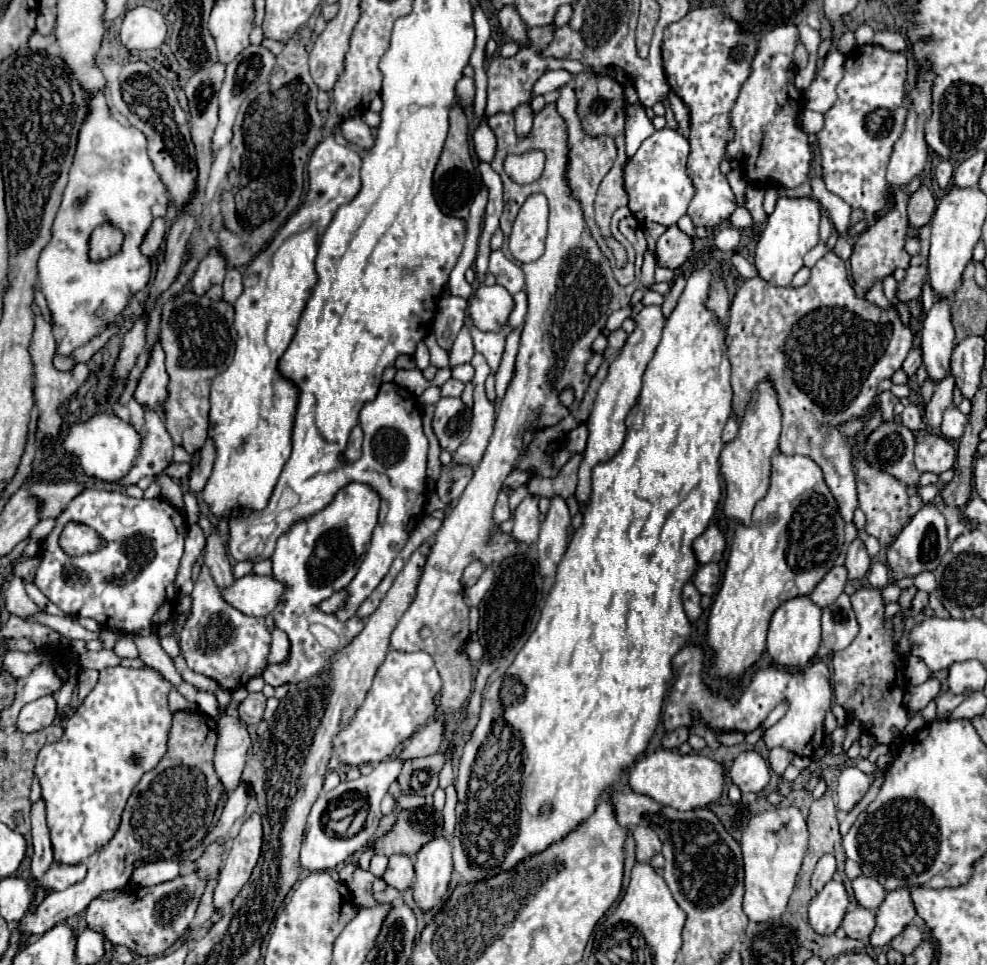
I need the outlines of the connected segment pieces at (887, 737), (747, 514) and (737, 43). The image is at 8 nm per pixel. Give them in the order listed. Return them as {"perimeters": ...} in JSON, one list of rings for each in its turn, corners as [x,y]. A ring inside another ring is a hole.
{"perimeters":[[[[857,589],[851,595],[851,607],[855,611],[859,633],[853,643],[833,653],[833,683],[835,699],[845,707],[845,711],[859,719],[861,727],[871,733],[879,743],[889,745],[893,741],[893,731],[903,731],[909,715],[903,709],[903,665],[897,659],[895,645],[891,641],[891,621],[883,621],[883,599],[879,589]]],[[[761,383],[755,389],[753,401],[749,403],[749,409],[745,417],[741,419],[737,439],[727,443],[721,451],[721,475],[725,479],[725,503],[723,513],[727,519],[733,519],[743,525],[751,525],[751,513],[755,503],[765,497],[769,491],[769,475],[771,475],[771,455],[777,451],[779,445],[779,433],[781,433],[781,409],[777,403],[777,395],[773,385]]],[[[703,5],[665,29],[661,49],[667,83],[687,105],[691,121],[687,175],[695,187],[695,195],[687,207],[687,215],[695,227],[713,229],[735,211],[735,197],[727,177],[719,171],[719,163],[725,159],[729,137],[733,137],[733,129],[729,129],[729,105],[733,105],[745,77],[749,77],[749,61],[757,51],[757,37],[741,31],[733,21],[721,21],[719,5]]]]}

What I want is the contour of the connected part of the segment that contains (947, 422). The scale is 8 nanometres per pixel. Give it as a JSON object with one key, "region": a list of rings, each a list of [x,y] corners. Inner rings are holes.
{"region":[[[949,407],[943,415],[943,423],[941,423],[941,433],[947,439],[959,439],[963,435],[963,429],[967,425],[967,415],[963,415],[957,407]]]}

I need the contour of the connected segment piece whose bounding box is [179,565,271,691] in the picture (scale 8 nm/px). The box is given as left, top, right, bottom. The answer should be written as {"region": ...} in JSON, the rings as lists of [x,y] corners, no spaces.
{"region":[[[207,565],[201,567],[201,573],[191,591],[191,599],[193,605],[189,617],[179,633],[181,655],[185,657],[189,669],[215,679],[227,691],[245,687],[249,679],[261,675],[267,667],[267,655],[271,647],[271,633],[265,627],[265,619],[249,617],[233,609],[221,597]]]}

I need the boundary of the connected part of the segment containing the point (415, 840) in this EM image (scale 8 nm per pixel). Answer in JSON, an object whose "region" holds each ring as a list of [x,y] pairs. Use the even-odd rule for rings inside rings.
{"region":[[[423,805],[417,809],[403,809],[395,819],[393,829],[375,839],[375,843],[361,853],[359,865],[363,869],[369,869],[371,857],[377,853],[387,857],[393,853],[405,853],[413,857],[417,849],[421,849],[421,845],[425,845],[425,841],[431,841],[435,835],[437,821],[433,815],[433,807]]]}

